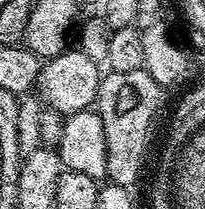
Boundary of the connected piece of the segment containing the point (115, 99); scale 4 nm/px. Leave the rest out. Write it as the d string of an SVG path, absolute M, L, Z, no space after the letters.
M145 68L136 71L107 72L98 82L96 112L104 123L104 143L108 147L106 177L113 184L134 187L146 161L146 148L150 145L150 128L162 101L163 86L146 73Z

